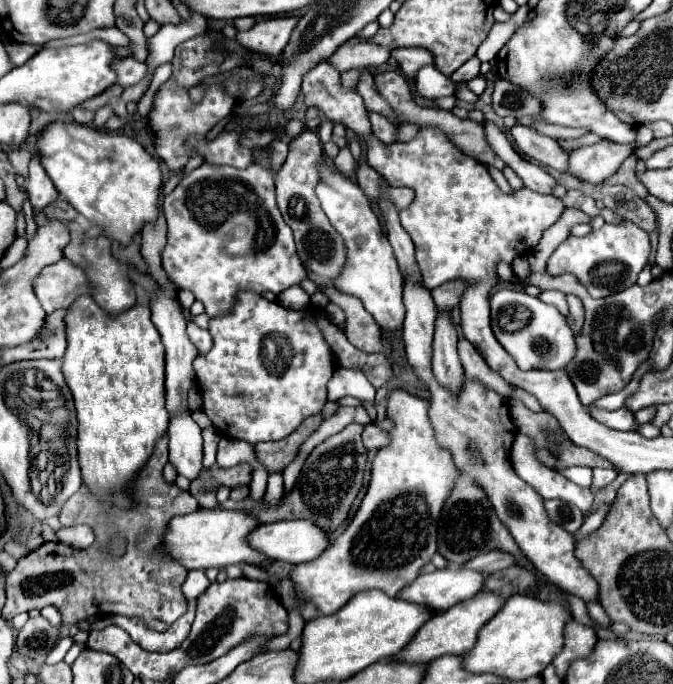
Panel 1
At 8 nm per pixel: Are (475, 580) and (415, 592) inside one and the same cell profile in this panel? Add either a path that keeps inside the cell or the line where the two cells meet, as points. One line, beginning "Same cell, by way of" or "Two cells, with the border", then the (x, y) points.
Same cell, by way of (416, 590)

